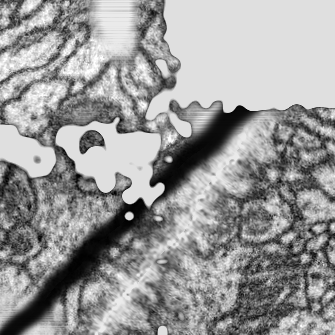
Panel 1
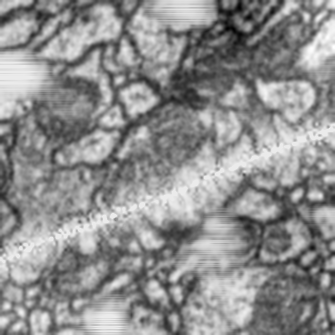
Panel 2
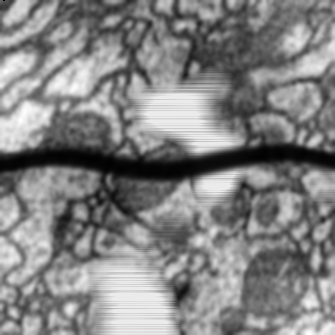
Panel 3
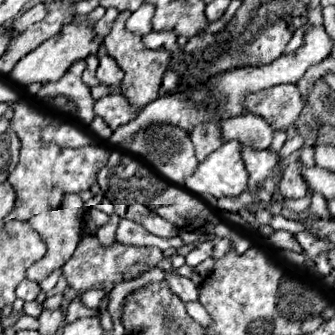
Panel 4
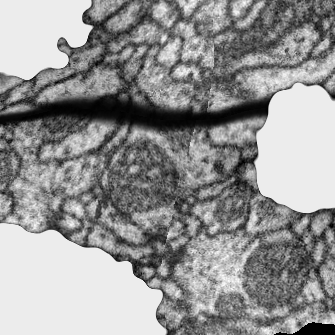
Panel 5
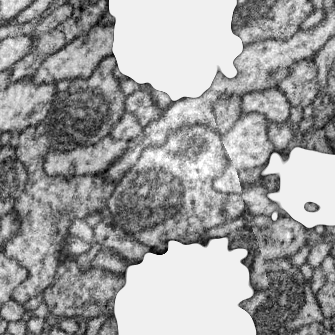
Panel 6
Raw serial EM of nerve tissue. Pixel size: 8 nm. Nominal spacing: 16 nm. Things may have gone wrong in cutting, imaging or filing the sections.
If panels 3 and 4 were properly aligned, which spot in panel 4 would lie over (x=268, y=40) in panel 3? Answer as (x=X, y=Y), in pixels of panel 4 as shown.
(x=247, y=45)

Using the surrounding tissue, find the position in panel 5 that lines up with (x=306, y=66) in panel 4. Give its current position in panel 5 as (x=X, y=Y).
(x=334, y=67)

